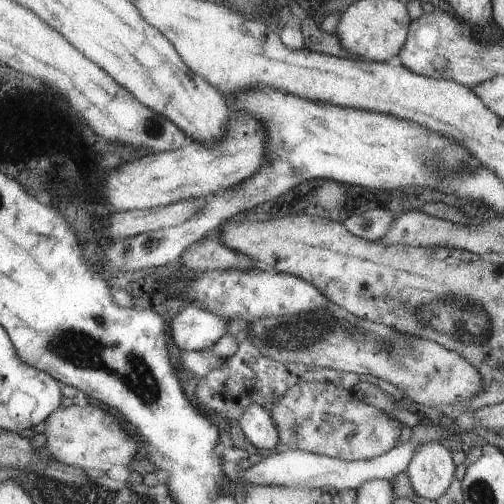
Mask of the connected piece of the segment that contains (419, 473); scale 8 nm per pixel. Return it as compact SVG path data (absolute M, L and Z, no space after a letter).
M439 442L416 448L406 473L417 495L436 500L448 490L457 467L452 453L453 446Z

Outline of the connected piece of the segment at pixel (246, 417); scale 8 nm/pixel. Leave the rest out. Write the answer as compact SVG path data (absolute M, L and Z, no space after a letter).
M250 404L239 419L246 439L256 448L272 450L278 443L278 434L271 412L262 404Z

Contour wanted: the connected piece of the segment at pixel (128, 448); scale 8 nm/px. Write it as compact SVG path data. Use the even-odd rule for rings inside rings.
M92 404L59 407L48 416L44 426L46 450L64 469L85 469L93 474L102 474L116 465L128 467L138 452L138 444L122 430L120 422Z

